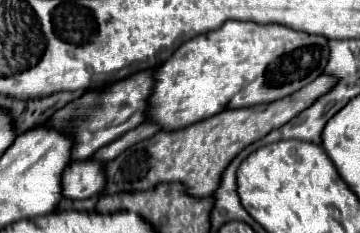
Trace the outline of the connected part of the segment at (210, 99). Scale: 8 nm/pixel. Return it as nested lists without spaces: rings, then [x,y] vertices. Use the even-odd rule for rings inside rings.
[[[230,19],[222,27],[196,35],[182,43],[174,55],[162,63],[156,71],[156,85],[150,97],[150,115],[148,121],[156,121],[162,129],[182,129],[194,121],[208,119],[224,109],[252,107],[260,103],[270,103],[282,97],[288,97],[312,83],[318,75],[324,73],[328,63],[328,39],[316,35],[310,39],[308,33],[284,27],[284,25],[262,25],[254,21],[236,21]]]

